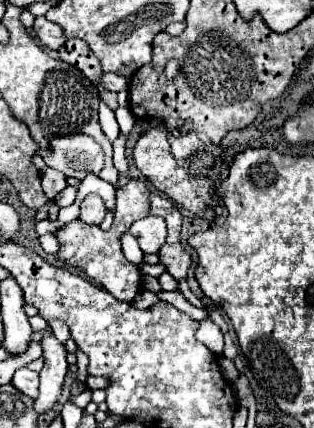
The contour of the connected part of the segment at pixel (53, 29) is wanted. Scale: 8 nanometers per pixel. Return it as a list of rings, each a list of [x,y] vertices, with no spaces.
[[[38,16],[38,18],[36,18],[36,22],[34,22],[34,30],[36,30],[38,40],[40,40],[44,46],[48,46],[50,50],[60,48],[62,42],[66,40],[62,28],[60,28],[58,24],[46,20],[46,16]]]

